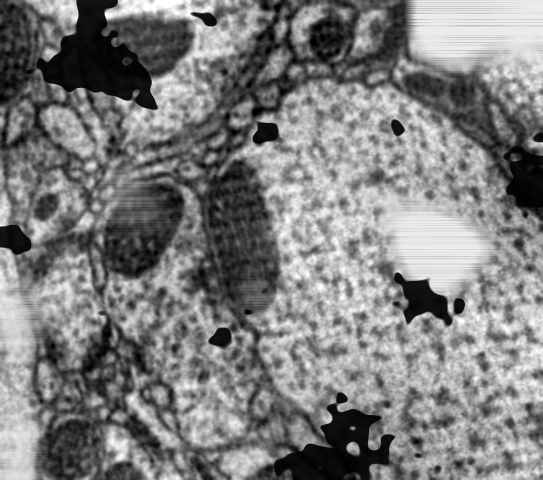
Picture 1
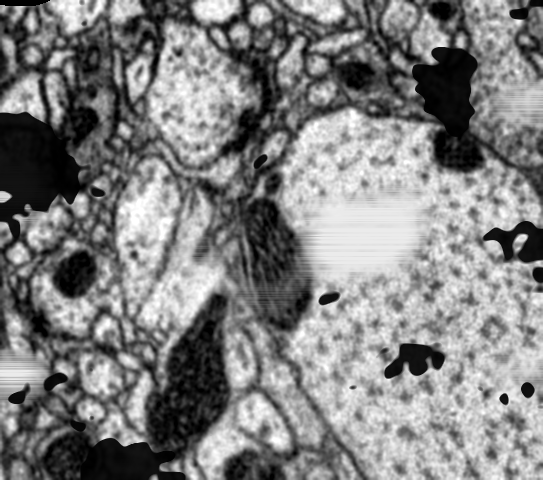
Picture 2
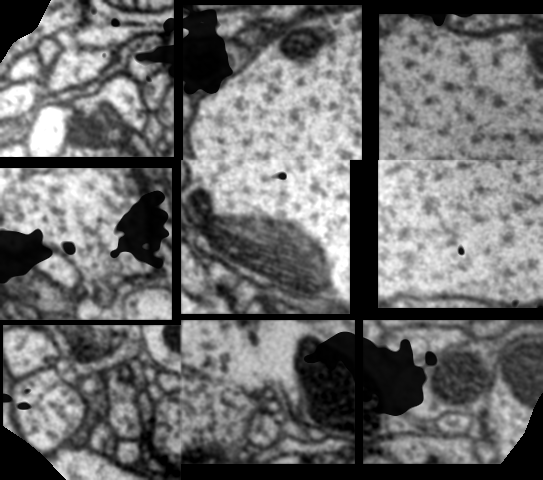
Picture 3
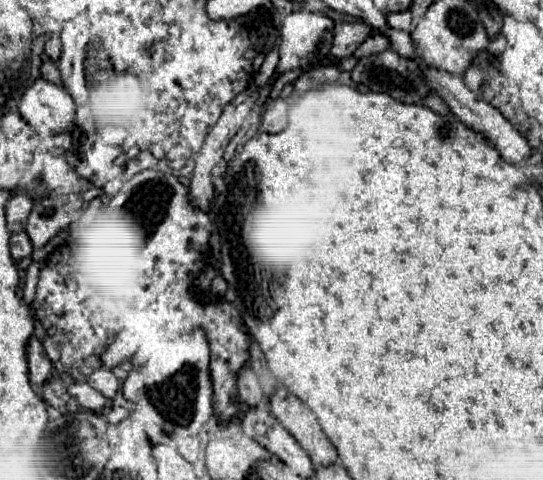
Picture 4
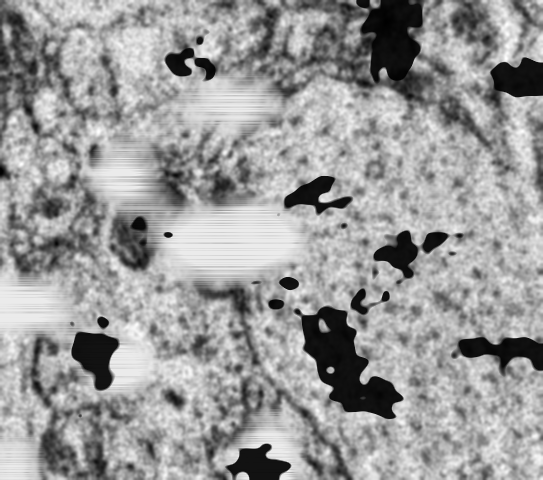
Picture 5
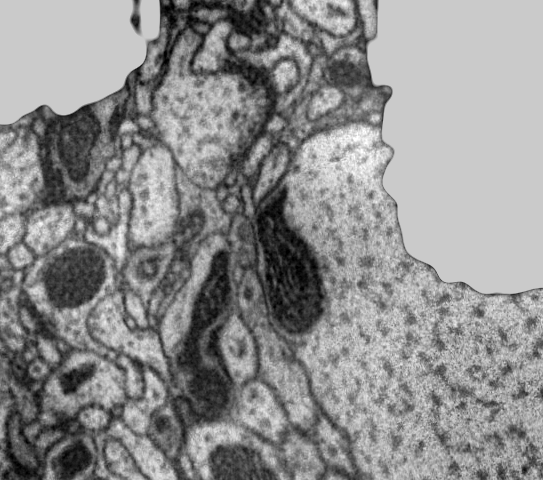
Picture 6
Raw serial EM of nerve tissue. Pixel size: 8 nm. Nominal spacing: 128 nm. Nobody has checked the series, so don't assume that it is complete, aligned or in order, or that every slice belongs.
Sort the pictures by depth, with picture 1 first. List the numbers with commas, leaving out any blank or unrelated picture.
1, 5, 4, 3, 2, 6

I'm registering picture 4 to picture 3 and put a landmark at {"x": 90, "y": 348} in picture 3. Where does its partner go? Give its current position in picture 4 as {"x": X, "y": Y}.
{"x": 77, "y": 157}

